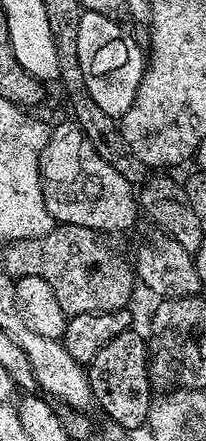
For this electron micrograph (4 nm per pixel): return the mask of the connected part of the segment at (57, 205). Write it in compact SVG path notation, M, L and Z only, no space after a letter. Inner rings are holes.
M74 121L61 122L52 129L51 139L45 144L39 161L39 175L43 178L43 192L47 195L51 217L59 224L84 226L100 232L129 229L135 222L135 210L137 211L137 194L132 183L127 182L125 176L113 168L113 164L107 164L97 154L97 148L89 144L89 136L85 136Z

